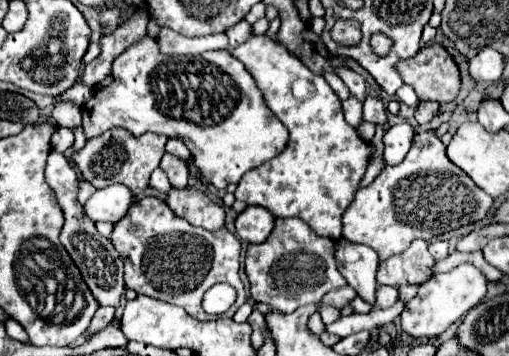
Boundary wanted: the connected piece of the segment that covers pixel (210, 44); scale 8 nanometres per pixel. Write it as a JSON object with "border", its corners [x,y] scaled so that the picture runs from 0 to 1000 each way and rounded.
{"border":[[[318,79],[306,118],[310,124],[322,118],[322,135],[314,135],[314,146],[322,146],[322,152],[377,152],[381,157],[381,152],[393,152],[405,140],[432,140],[432,124],[436,124],[436,135],[448,135],[444,90],[397,101],[397,107],[365,107],[334,79]]]}

